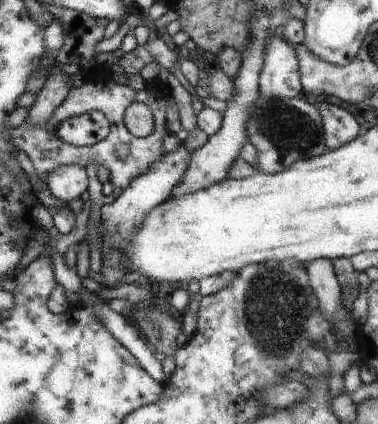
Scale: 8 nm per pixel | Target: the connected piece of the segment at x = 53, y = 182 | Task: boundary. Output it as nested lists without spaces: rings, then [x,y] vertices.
[[[64,165],[51,173],[50,180],[46,183],[58,199],[72,202],[86,194],[90,188],[90,176],[85,166]]]

